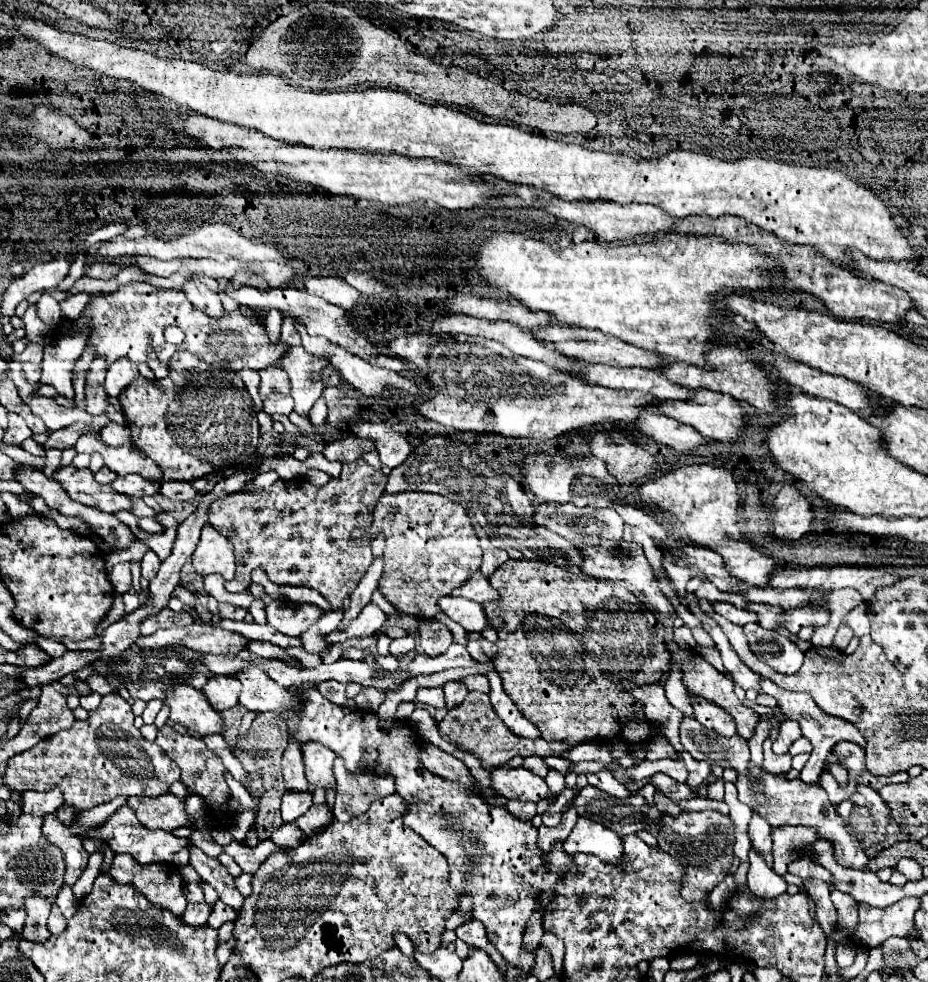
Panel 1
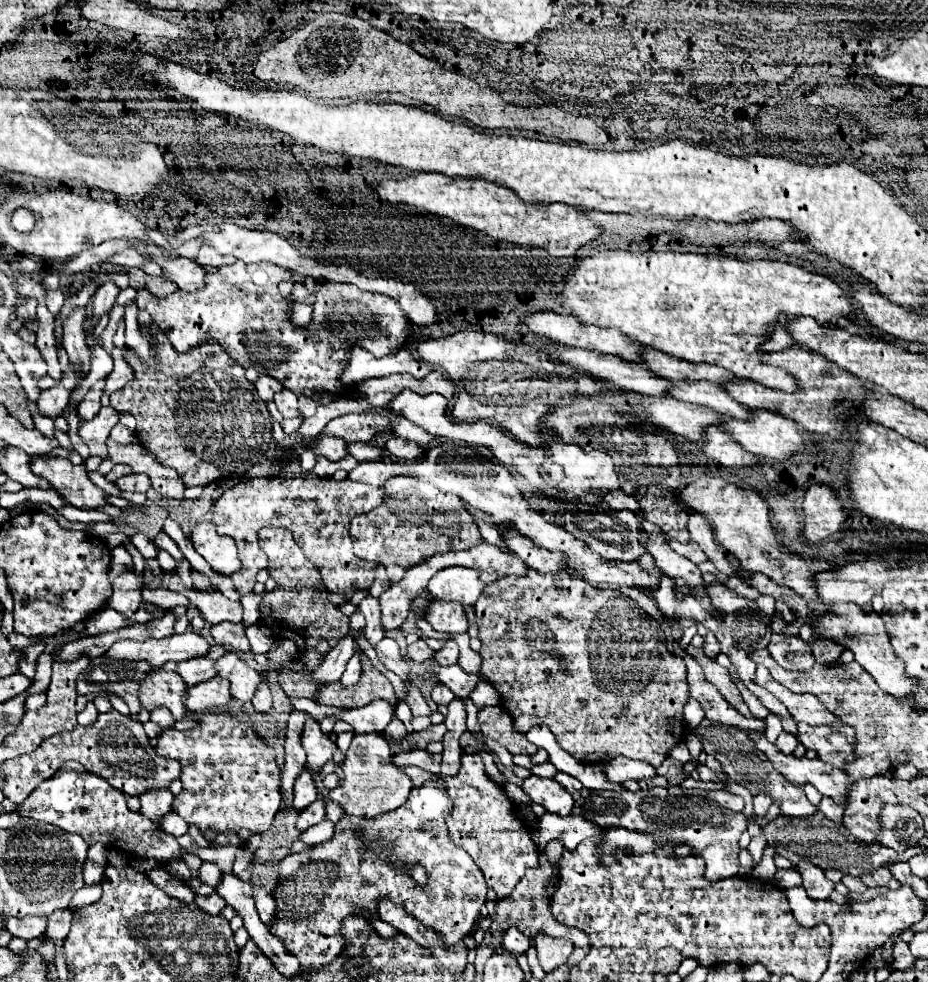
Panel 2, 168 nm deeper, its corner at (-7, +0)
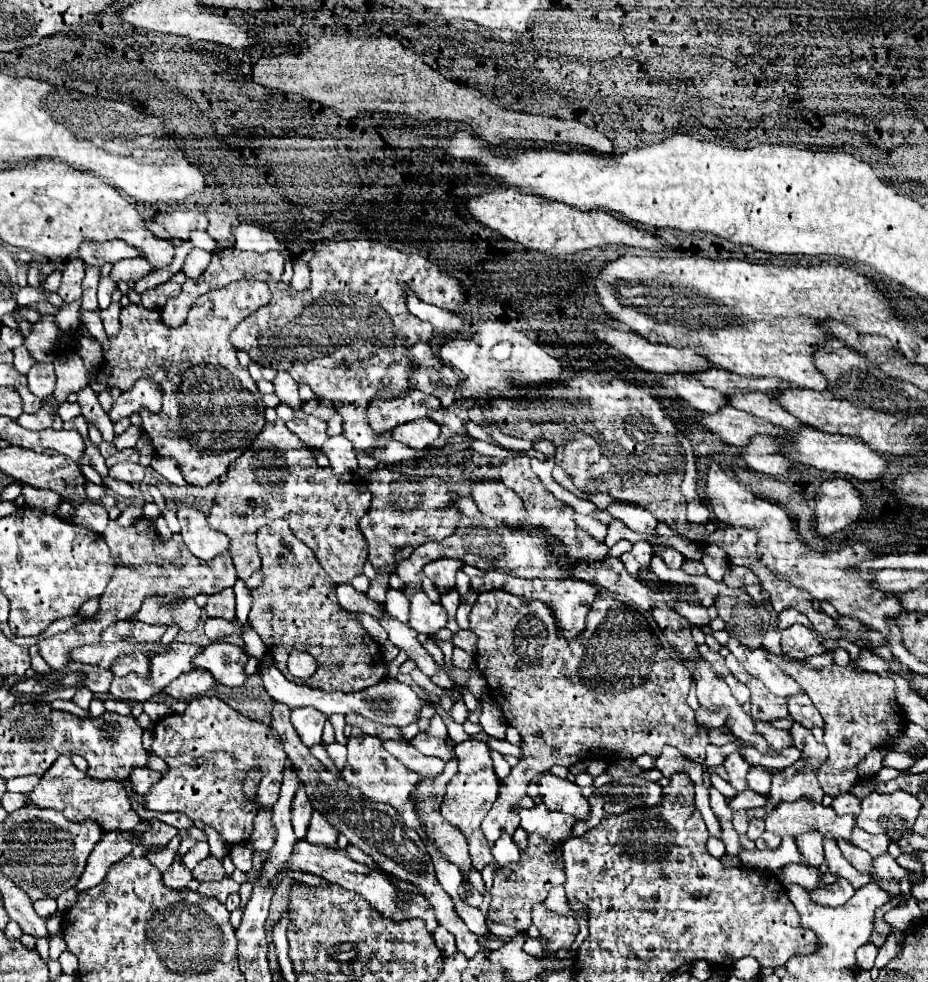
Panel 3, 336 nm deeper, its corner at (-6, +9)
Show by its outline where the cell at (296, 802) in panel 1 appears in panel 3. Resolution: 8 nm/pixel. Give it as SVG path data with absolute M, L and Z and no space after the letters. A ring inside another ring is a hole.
M313 812L311 818L311 828L307 832L307 840L315 846L325 846L325 848L337 848L337 832L335 828L323 818L321 812Z

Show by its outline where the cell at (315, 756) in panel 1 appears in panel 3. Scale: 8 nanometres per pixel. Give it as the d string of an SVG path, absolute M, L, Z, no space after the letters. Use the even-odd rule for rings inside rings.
M293 708L291 710L291 724L297 730L299 738L303 740L303 744L307 746L321 744L325 722L327 722L327 716L323 716L315 708Z

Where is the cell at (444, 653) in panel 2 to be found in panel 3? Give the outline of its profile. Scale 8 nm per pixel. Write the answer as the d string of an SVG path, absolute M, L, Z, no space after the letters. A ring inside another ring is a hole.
M455 648L455 650L453 650L453 664L455 664L457 668L469 670L469 668L471 668L471 662L473 662L473 656L469 656L465 650L461 650L461 648Z

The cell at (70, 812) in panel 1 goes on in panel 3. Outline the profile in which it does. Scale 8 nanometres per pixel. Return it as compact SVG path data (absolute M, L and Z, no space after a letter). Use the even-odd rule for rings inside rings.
M59 756L53 766L43 774L39 786L29 794L11 794L7 792L1 800L7 812L15 812L17 808L25 806L27 802L37 804L39 808L53 808L61 812L69 820L83 820L93 818L105 832L130 832L142 821L139 815L131 808L125 788L121 782L113 780L93 780L85 772L79 772L69 756Z

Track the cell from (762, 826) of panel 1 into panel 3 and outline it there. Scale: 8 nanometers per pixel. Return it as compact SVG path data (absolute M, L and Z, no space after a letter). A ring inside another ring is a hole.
M751 766L747 772L747 784L753 790L769 792L771 790L771 772L765 766Z

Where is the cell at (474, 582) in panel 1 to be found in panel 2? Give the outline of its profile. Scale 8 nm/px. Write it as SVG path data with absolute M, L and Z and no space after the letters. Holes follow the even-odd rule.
M448 567L438 571L430 583L428 591L432 597L442 601L458 601L462 605L474 607L478 597L484 593L484 583L478 577L482 571L470 567Z

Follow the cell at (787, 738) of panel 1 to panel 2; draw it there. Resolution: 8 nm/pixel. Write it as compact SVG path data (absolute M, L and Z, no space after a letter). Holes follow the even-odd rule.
M782 731L780 735L778 735L778 741L776 741L776 747L782 751L782 753L786 753L786 755L790 755L796 747L798 747L798 737L794 735L794 733L786 733L786 731Z

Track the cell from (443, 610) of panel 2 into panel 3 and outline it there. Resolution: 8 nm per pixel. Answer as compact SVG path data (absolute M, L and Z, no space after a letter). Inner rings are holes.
M415 592L411 596L411 612L407 626L419 634L433 634L443 628L447 622L447 614L441 604L433 604L425 592Z

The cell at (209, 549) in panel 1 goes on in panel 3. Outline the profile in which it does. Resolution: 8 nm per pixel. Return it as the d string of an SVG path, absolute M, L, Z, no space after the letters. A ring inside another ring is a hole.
M181 506L177 508L177 518L181 524L181 536L187 550L201 560L211 560L229 548L229 538L213 528L209 528L207 518L201 510Z

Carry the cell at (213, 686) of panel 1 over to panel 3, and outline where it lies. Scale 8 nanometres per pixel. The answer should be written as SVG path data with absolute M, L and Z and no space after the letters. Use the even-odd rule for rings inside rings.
M195 668L187 674L177 676L163 692L173 696L175 700L179 700L179 698L189 698L189 696L201 696L213 684L215 684L215 678L211 676L211 672L207 672L203 668Z

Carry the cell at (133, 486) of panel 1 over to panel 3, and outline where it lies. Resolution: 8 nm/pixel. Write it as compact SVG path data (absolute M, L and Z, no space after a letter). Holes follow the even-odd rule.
M121 462L121 464L115 464L109 468L109 476L115 480L129 482L129 484L133 484L133 482L139 484L145 476L145 468L135 462Z

